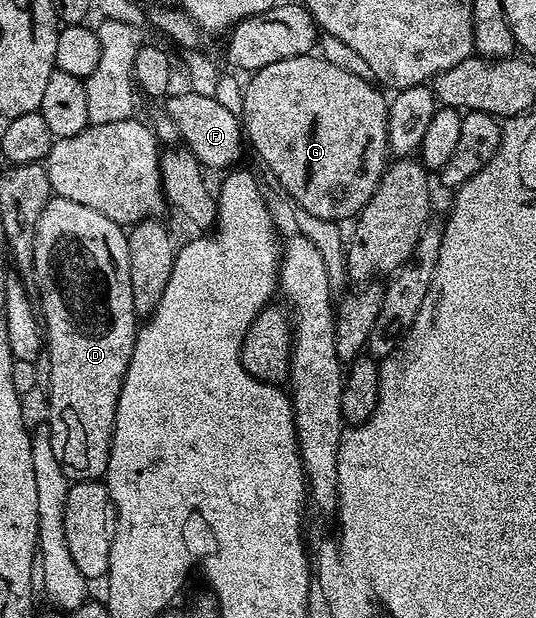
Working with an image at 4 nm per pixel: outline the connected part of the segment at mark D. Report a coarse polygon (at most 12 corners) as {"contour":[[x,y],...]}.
{"contour":[[53,195],[34,262],[46,423],[108,471],[138,331],[128,237]]}

